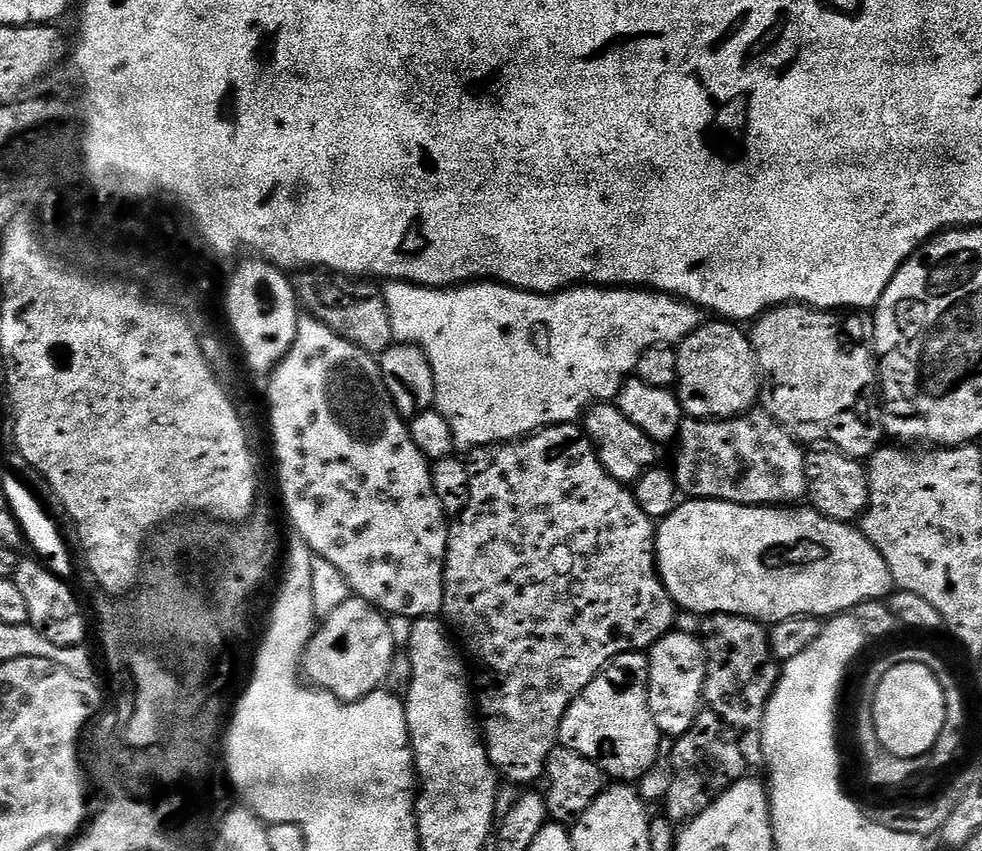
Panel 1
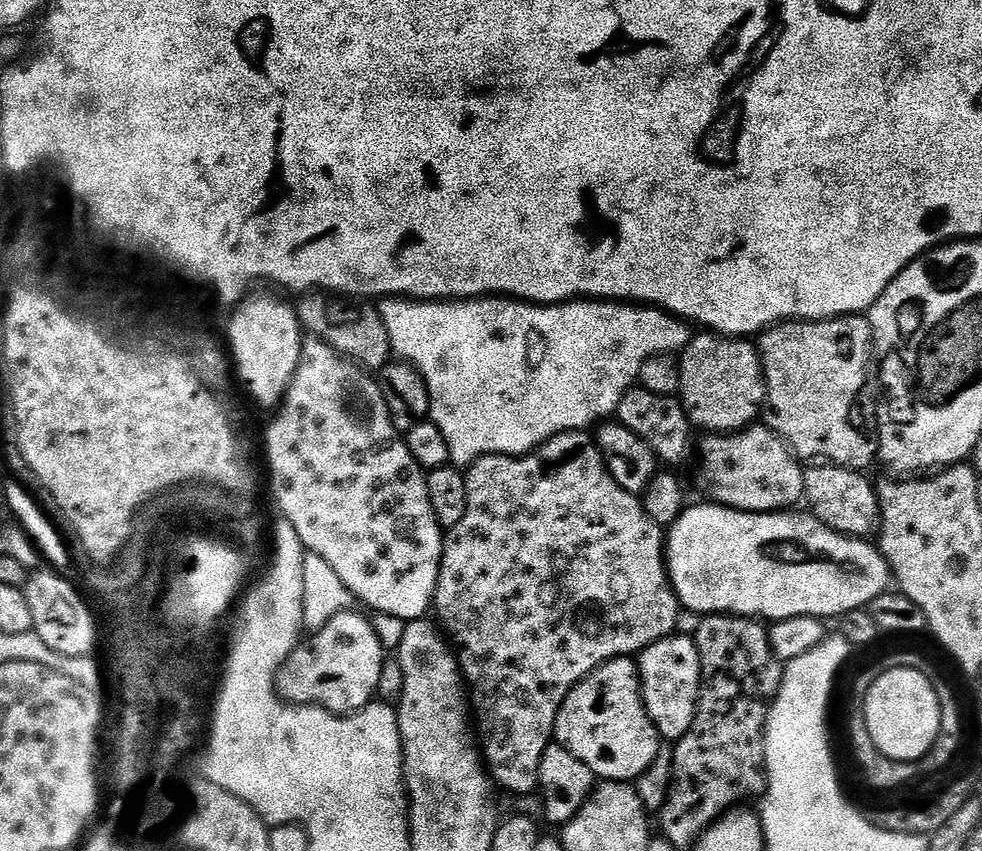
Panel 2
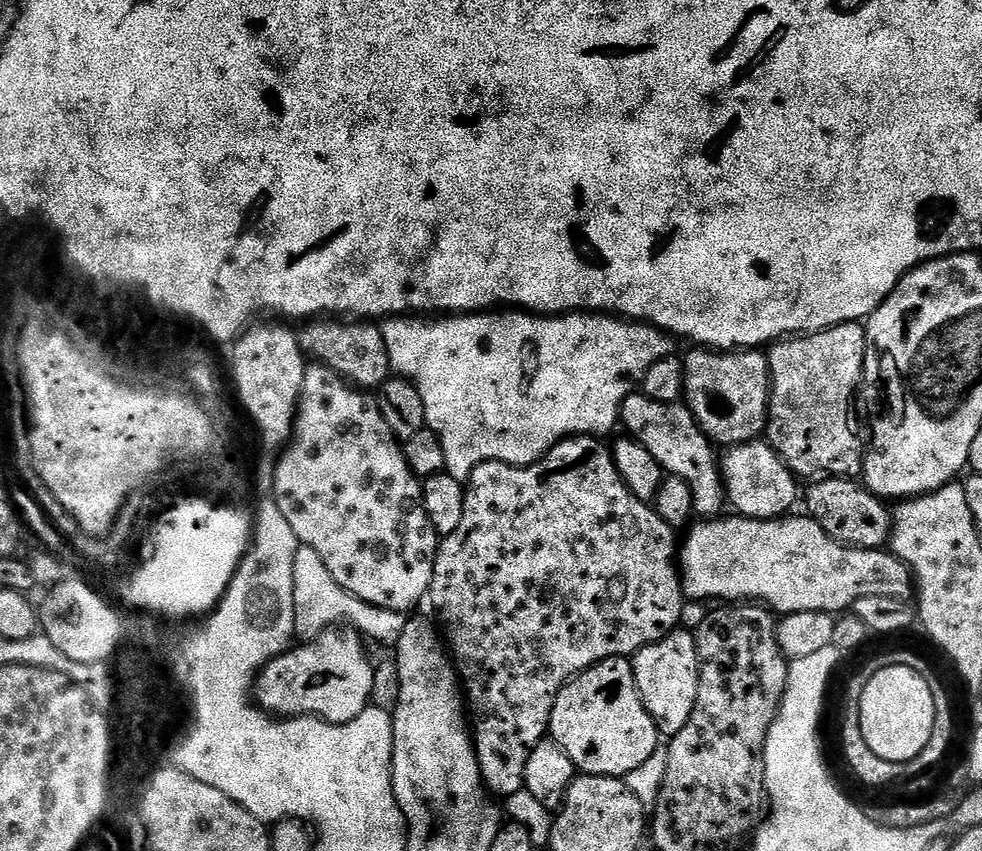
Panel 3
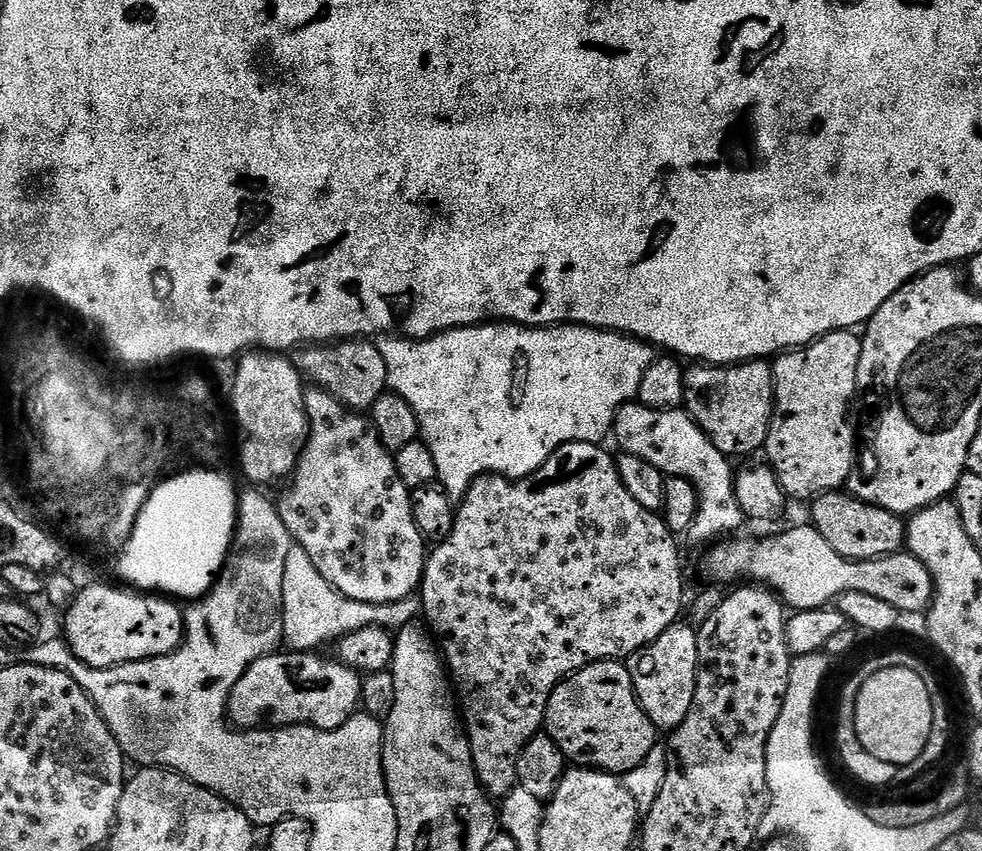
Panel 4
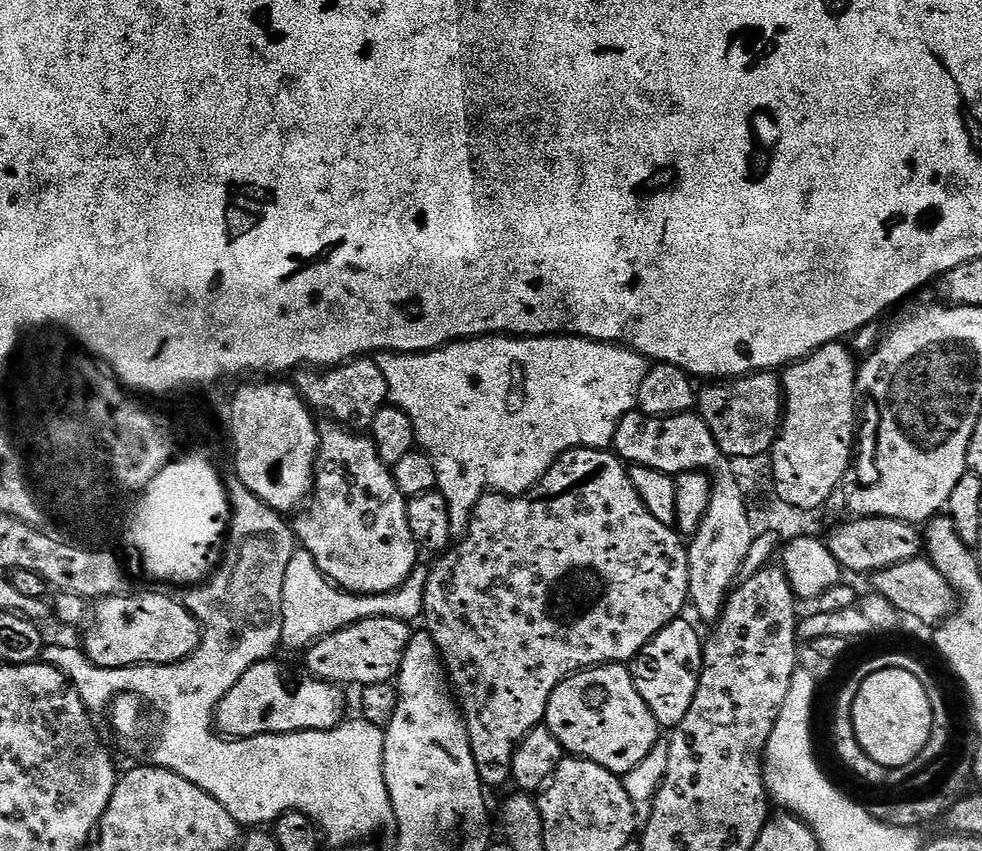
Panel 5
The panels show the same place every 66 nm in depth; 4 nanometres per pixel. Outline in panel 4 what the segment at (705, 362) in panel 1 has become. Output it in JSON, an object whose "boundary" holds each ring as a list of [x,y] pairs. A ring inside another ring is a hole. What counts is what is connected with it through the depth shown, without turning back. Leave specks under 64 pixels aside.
{"boundary":[[[764,358],[727,366],[700,362],[684,373],[684,408],[693,422],[706,434],[706,438],[710,438],[710,442],[714,442],[714,446],[718,446],[718,450],[722,450],[722,454],[729,458],[748,456],[751,452],[759,453],[763,449],[772,421],[773,399],[772,364]]]}

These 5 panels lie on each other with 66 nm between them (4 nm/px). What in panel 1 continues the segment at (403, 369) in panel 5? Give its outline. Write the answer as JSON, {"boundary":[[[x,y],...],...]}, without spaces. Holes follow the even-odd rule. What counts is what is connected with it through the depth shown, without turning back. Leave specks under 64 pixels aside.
{"boundary":[[[393,280],[383,289],[383,294],[390,314],[393,341],[420,348],[430,362],[430,370],[434,370],[434,408],[450,422],[454,442],[460,450],[484,448],[487,444],[509,444],[511,440],[522,440],[542,428],[549,428],[551,424],[579,421],[592,405],[615,401],[620,387],[635,373],[638,358],[642,358],[646,350],[659,344],[679,345],[706,320],[705,313],[687,300],[669,296],[667,292],[653,292],[631,286],[573,286],[562,292],[527,292],[521,288],[511,288],[508,284],[498,284],[495,280],[469,282],[455,288],[421,288],[415,284],[405,284],[403,280]]]}

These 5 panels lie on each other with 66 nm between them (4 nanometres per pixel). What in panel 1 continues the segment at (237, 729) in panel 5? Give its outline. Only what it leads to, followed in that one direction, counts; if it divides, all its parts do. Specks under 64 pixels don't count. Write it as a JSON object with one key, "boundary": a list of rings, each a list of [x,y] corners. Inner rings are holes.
{"boundary":[[[349,598],[346,602],[342,602],[342,606],[338,606],[338,610],[323,617],[322,623],[312,633],[310,642],[304,651],[303,675],[305,677],[308,675],[307,679],[315,687],[322,688],[325,692],[333,692],[339,700],[359,702],[366,699],[371,692],[377,691],[383,685],[380,683],[387,678],[388,671],[392,668],[392,659],[398,655],[388,621],[389,617],[370,602],[359,598]]]}

